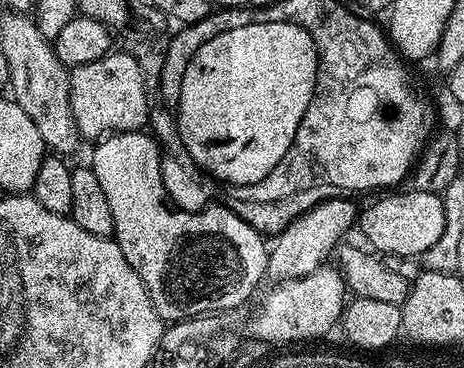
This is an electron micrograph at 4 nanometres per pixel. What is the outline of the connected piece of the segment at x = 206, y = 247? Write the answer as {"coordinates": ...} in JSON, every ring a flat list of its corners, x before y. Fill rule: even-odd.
{"coordinates":[[127,131,125,133,111,133,99,140,88,161,89,168,93,169,96,179,100,179,100,188,104,190,104,196,108,198,108,204,112,207,112,223,114,224,113,240,117,241,120,251,124,251,124,259,132,263,132,271,140,275,156,311,162,316,163,322,173,323,176,321,187,321,190,317,201,317,203,315,222,315,225,309,234,309,237,305,242,305,254,293,254,288,261,283,262,277,267,276,266,258,268,256,268,245,264,237,252,228,244,219,240,219,230,207,211,203,198,213,190,213,188,210,182,210,175,207,168,200,164,183,162,182,162,160,164,158,163,150,159,142,153,136,149,137,146,131]]}

